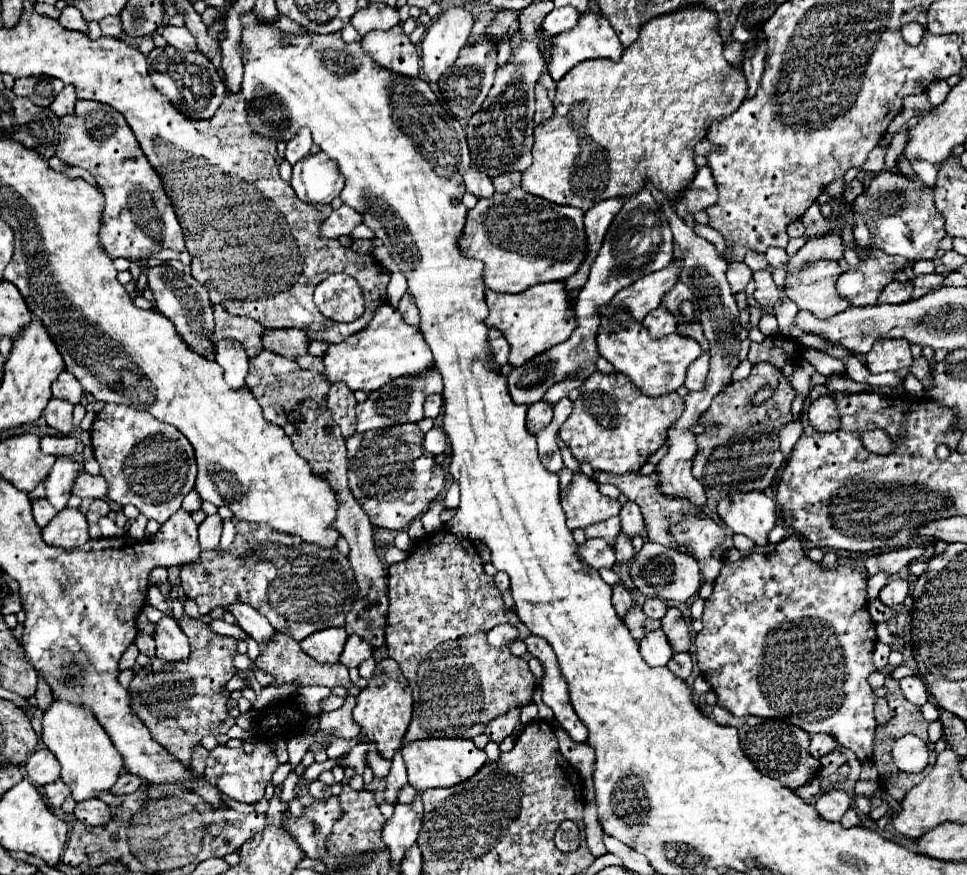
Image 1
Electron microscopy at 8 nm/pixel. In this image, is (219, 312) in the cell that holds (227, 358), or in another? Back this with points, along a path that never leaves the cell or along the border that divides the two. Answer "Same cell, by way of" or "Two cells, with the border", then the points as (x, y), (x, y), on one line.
Two cells, with the border (215, 349), (217, 343), (220, 343), (222, 340), (239, 340), (240, 344), (244, 347), (244, 350), (246, 351), (246, 354), (248, 355), (249, 359)

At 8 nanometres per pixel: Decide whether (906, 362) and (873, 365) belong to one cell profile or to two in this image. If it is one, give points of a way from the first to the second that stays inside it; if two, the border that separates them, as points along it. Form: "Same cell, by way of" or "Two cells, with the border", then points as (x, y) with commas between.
Same cell, by way of (903, 355), (879, 359), (875, 365)

